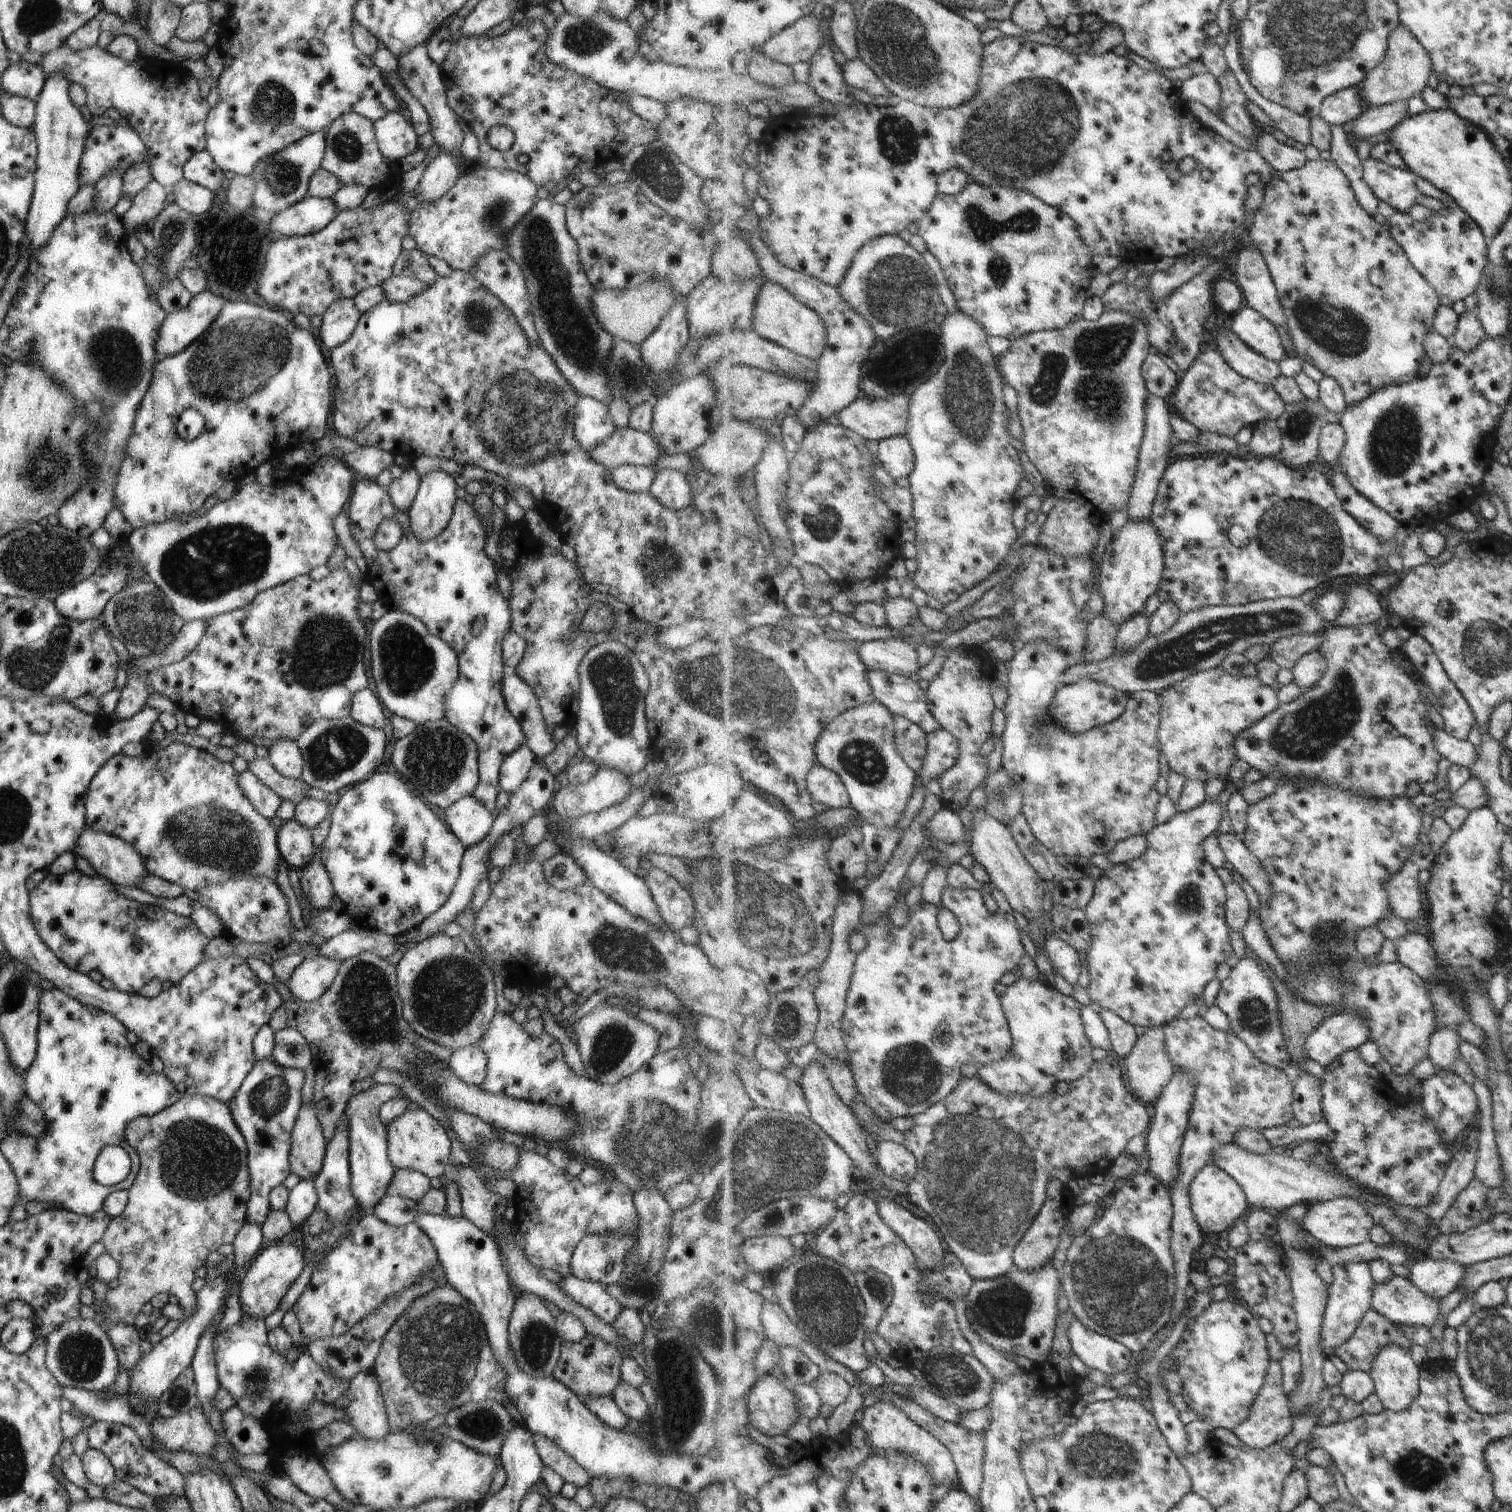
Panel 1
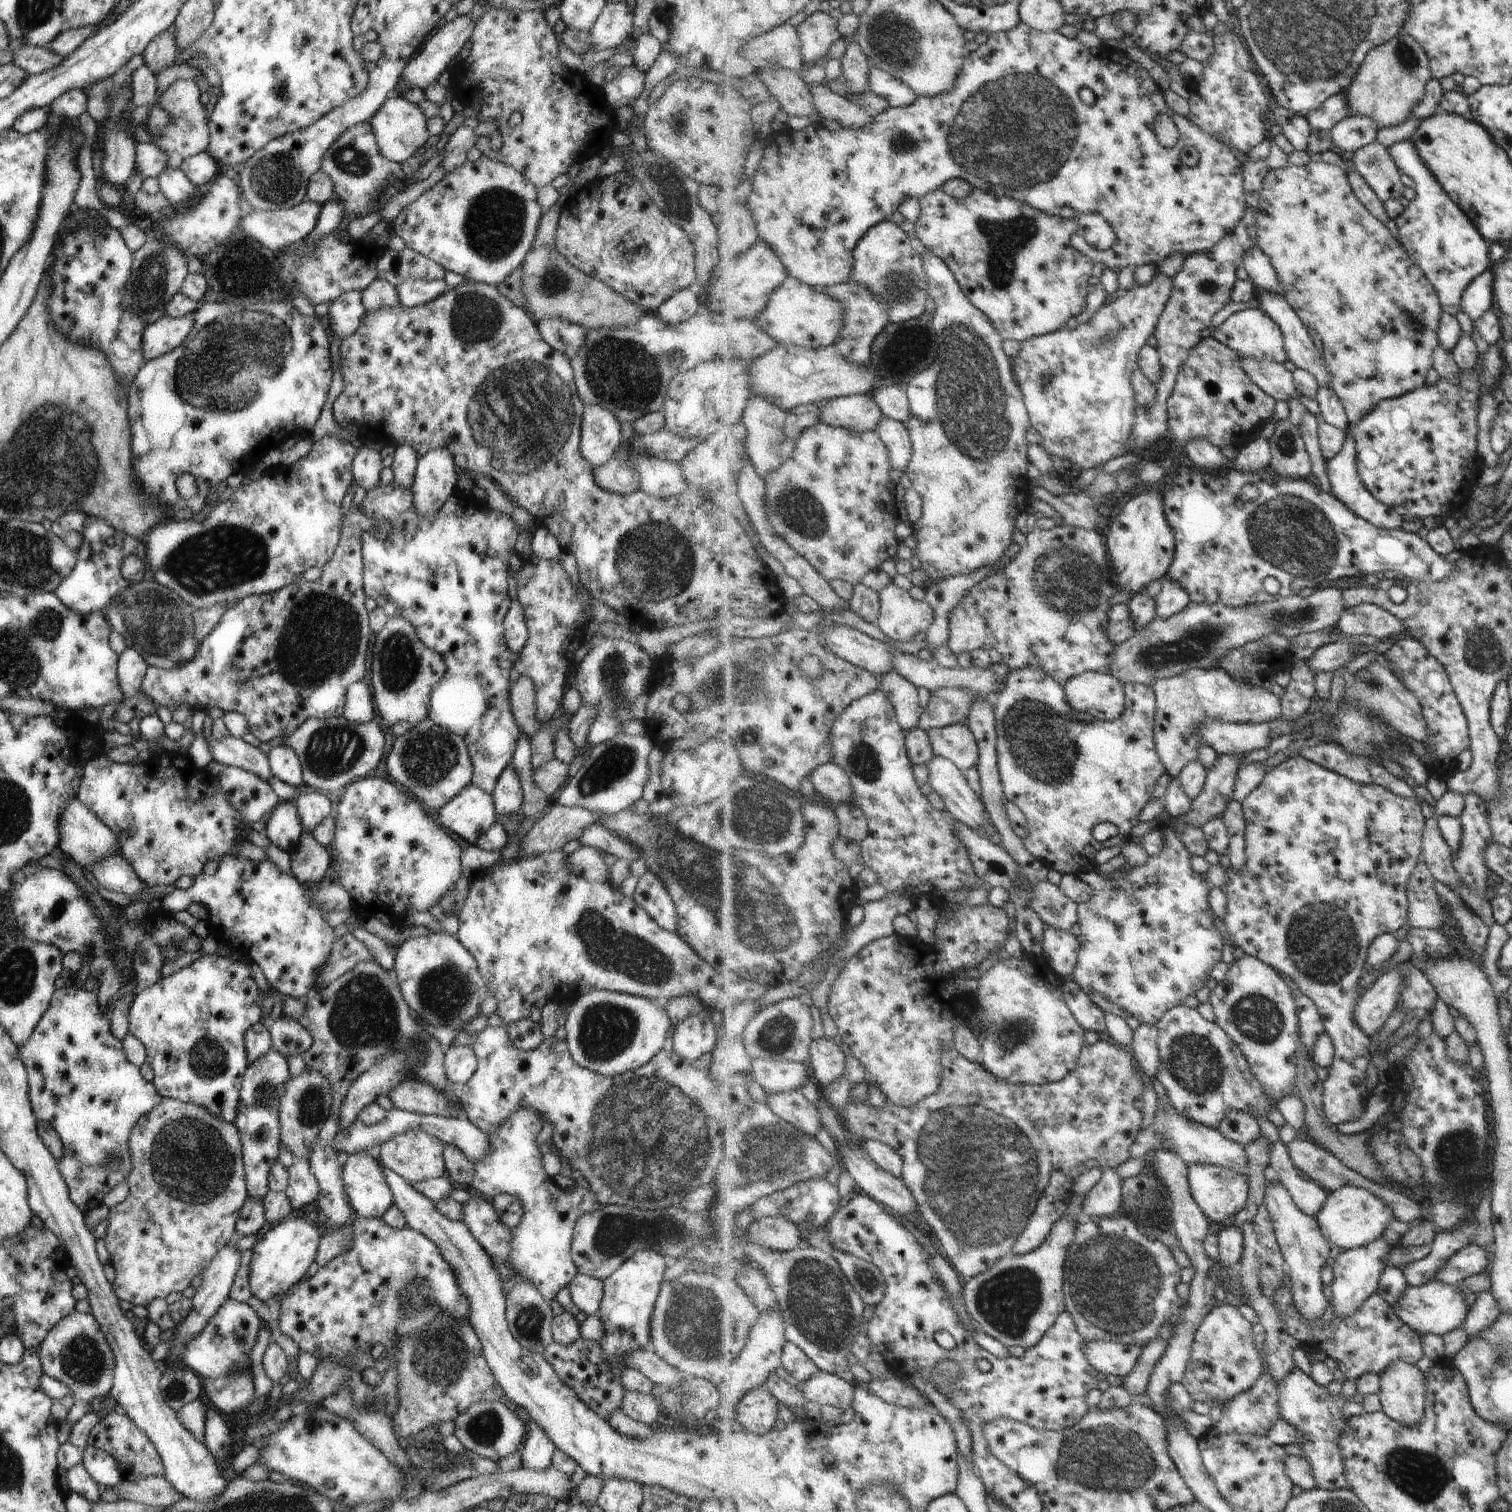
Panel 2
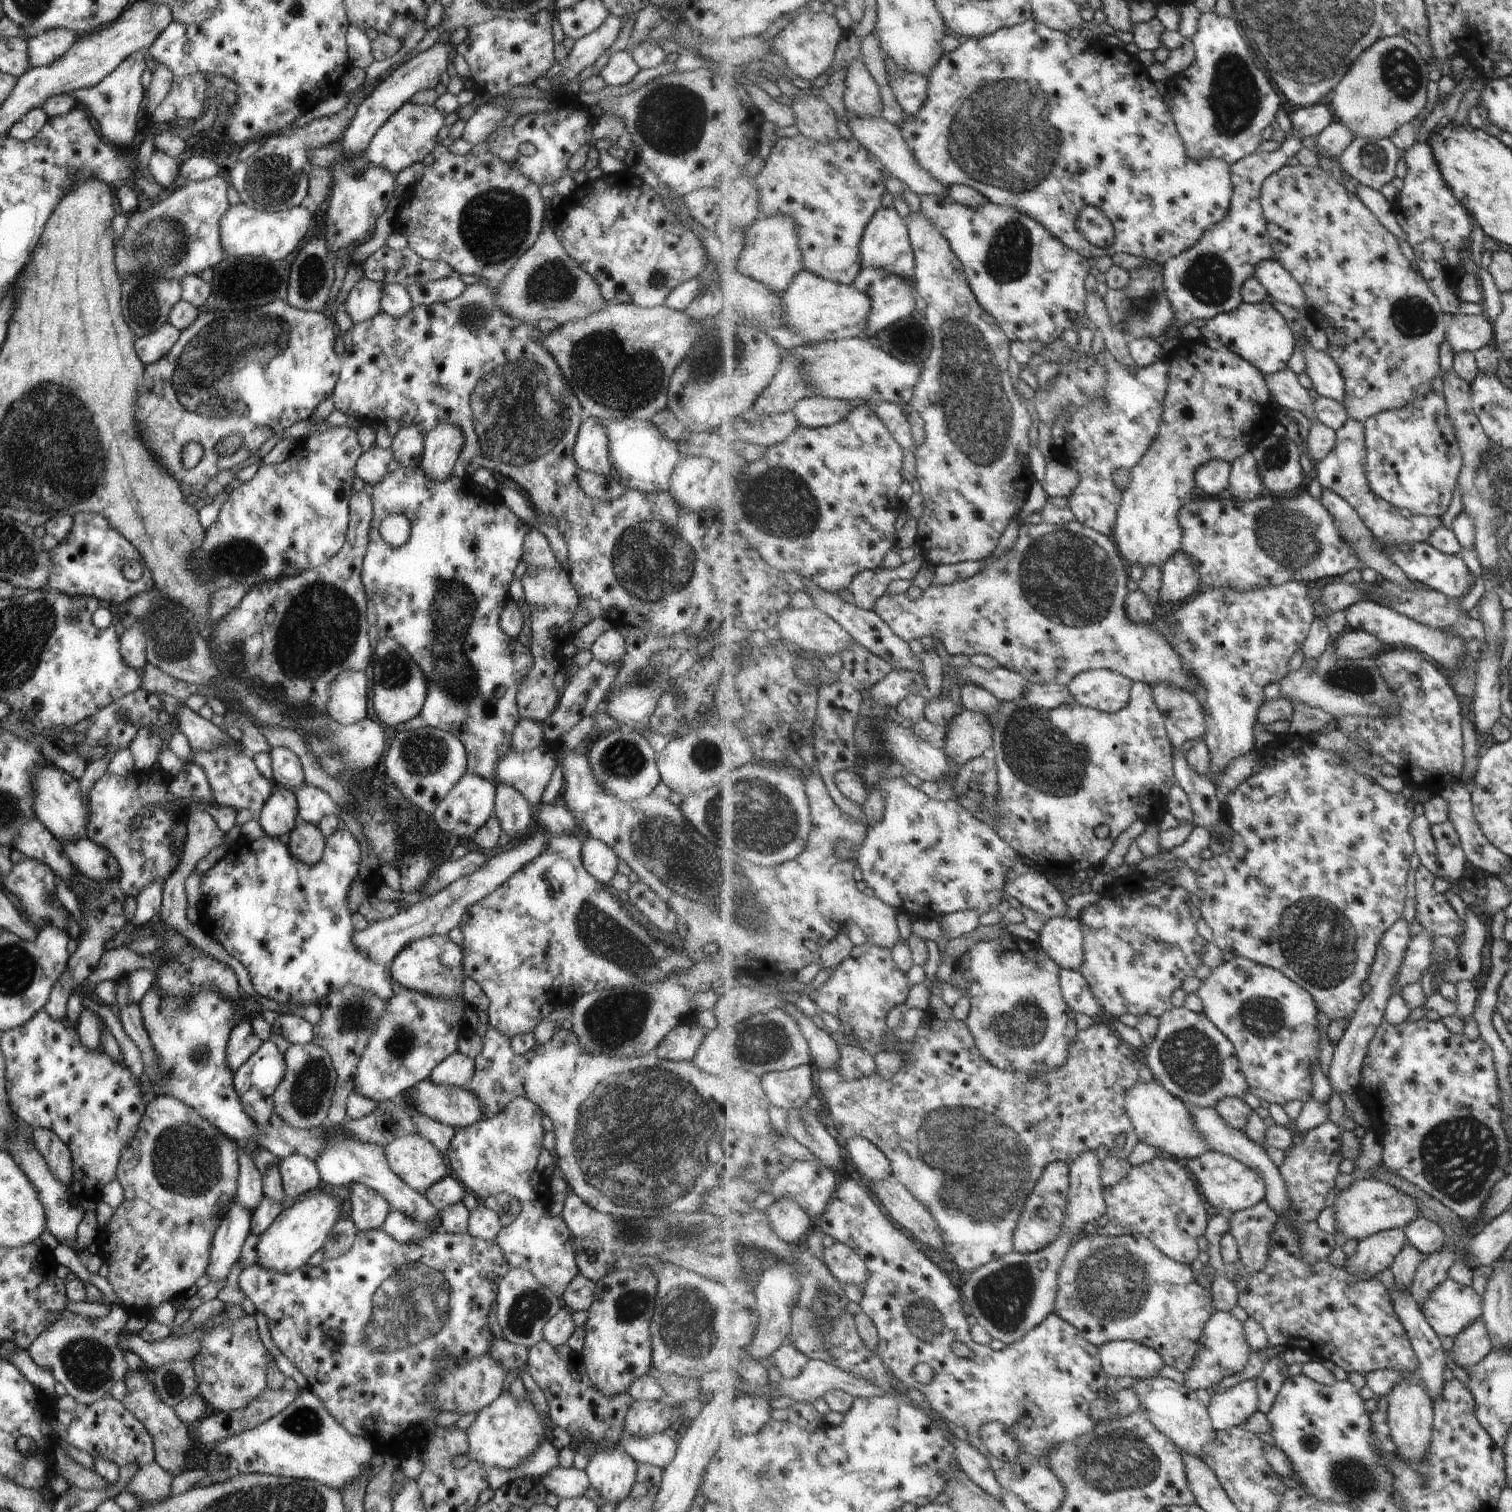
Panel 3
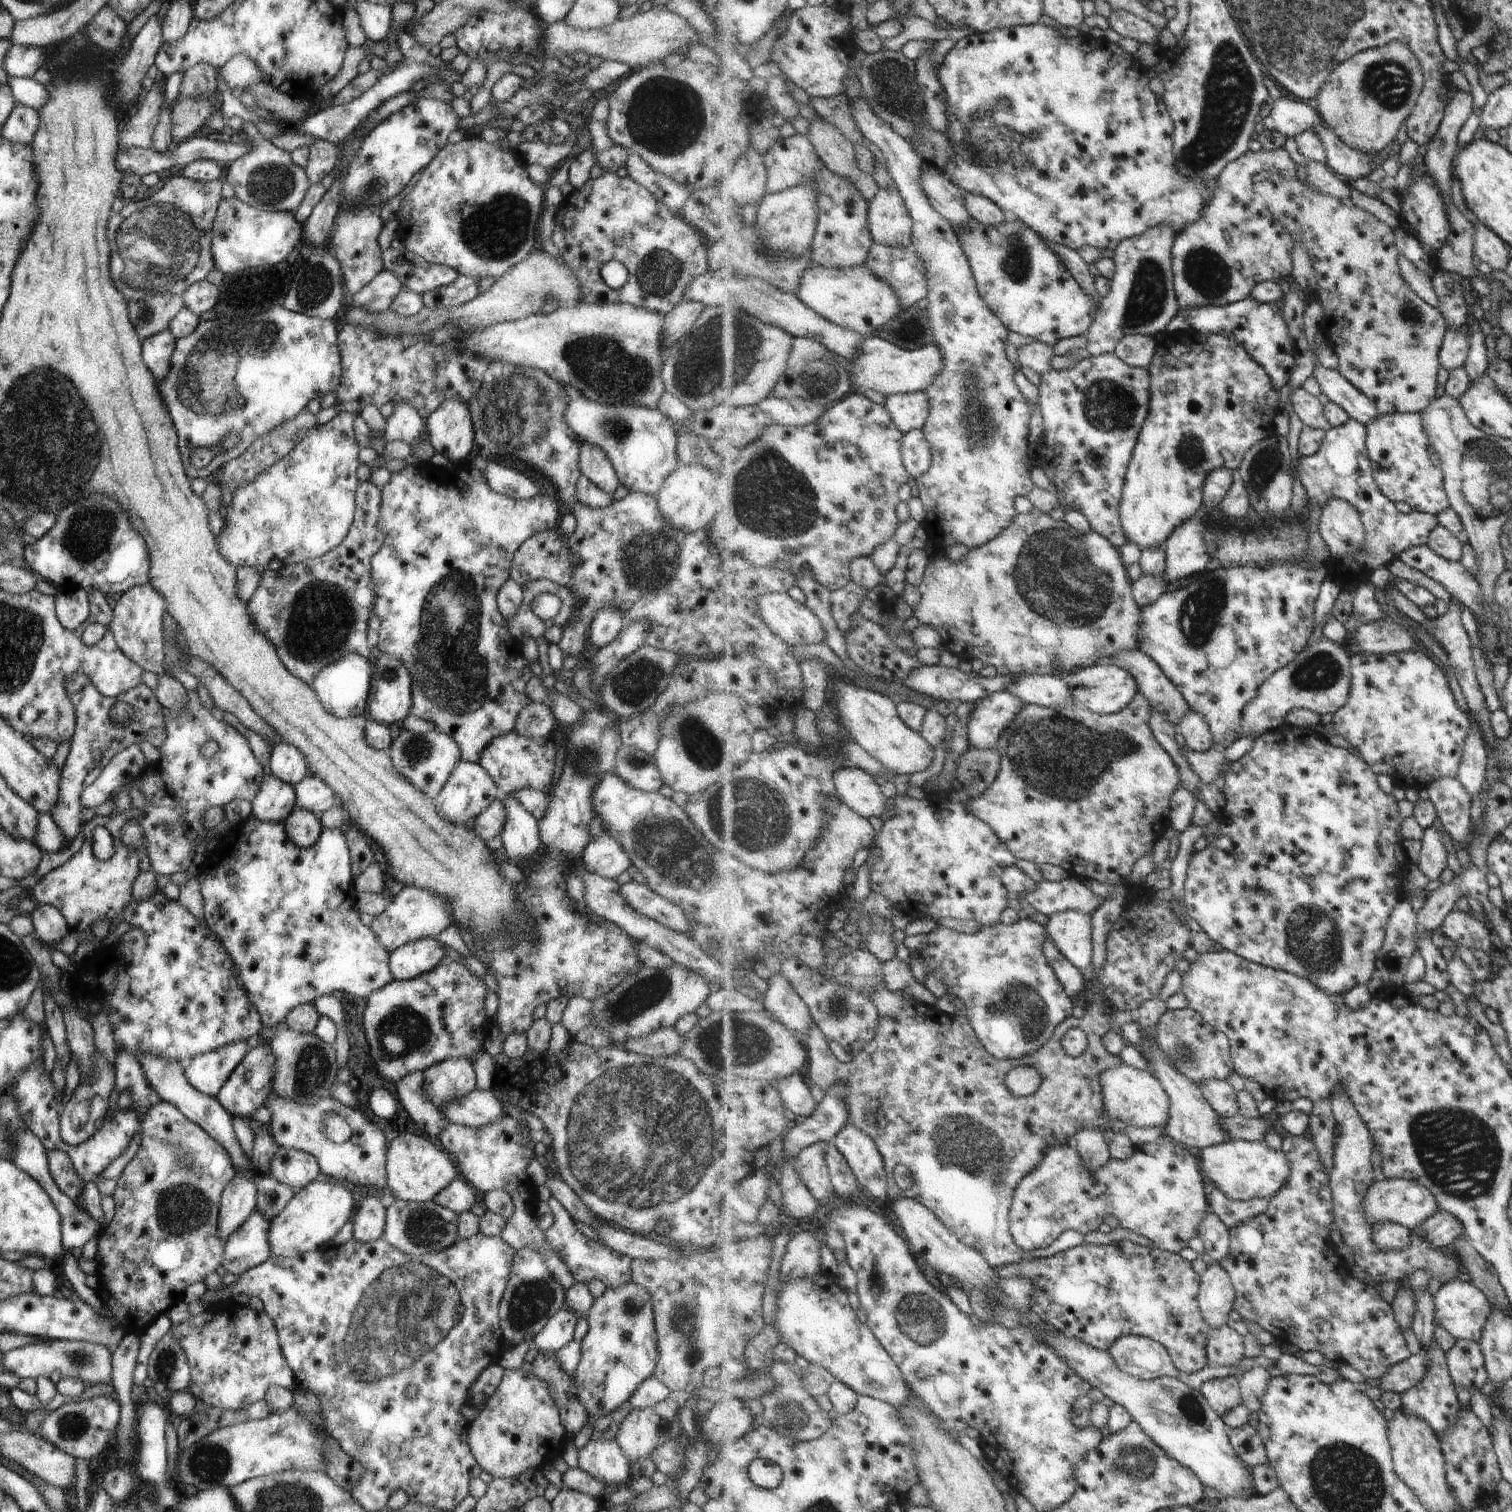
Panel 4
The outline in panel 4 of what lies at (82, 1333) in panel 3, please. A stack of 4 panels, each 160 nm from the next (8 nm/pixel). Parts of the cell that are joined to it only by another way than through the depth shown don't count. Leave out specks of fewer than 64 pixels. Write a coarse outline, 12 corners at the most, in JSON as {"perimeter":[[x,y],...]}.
{"perimeter":[[45,1339],[2,1354],[20,1379],[111,1380],[105,1345]]}

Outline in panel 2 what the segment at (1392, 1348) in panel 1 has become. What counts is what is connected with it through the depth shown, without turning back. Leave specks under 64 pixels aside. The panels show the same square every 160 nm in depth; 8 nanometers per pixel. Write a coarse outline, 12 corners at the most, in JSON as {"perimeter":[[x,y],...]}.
{"perimeter":[[1406,1360],[1380,1376],[1382,1409],[1414,1427],[1425,1416],[1426,1373]]}

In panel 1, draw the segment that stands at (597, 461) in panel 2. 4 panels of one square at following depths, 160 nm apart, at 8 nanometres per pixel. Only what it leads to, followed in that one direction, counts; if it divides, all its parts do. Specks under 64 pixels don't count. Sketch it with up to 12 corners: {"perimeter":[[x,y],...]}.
{"perimeter":[[605,403],[573,405],[573,436],[592,449],[615,430]]}

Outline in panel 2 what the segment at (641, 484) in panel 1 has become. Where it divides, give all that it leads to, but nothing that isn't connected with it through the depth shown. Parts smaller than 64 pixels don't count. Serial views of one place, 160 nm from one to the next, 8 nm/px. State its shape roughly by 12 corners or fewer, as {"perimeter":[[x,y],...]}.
{"perimeter":[[612,456],[592,470],[606,491],[638,490],[638,474],[625,457]]}

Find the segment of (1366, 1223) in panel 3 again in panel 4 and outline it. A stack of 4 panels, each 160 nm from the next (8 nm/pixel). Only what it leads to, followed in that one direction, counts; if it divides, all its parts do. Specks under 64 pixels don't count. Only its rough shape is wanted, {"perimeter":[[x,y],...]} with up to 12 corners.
{"perimeter":[[1416,1180],[1375,1181],[1364,1196],[1372,1225],[1413,1230],[1441,1208]]}

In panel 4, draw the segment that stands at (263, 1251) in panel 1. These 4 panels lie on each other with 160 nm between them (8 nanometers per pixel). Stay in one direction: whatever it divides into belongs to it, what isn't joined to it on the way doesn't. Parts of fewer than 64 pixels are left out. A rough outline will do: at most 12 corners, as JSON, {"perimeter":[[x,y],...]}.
{"perimeter":[[311,1181],[270,1220],[271,1255],[319,1251],[353,1210],[343,1186]]}

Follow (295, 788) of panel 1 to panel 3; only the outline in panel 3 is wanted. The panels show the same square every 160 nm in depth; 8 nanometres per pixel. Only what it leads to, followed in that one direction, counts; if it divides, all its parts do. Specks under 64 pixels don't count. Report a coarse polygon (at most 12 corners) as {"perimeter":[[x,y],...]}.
{"perimeter":[[184,704],[173,718],[193,751],[211,751],[228,740]]}

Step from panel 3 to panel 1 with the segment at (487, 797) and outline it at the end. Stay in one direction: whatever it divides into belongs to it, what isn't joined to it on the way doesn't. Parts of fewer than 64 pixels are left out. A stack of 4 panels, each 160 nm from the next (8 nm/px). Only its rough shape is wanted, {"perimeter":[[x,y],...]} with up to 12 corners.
{"perimeter":[[467,795],[444,810],[445,824],[466,847],[494,817]]}

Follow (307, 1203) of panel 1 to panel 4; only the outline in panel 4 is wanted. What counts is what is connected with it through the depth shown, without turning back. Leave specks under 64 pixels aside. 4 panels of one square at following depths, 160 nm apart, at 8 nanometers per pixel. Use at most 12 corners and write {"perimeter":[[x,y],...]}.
{"perimeter":[[278,1147],[269,1176],[294,1190],[321,1174],[313,1156]]}

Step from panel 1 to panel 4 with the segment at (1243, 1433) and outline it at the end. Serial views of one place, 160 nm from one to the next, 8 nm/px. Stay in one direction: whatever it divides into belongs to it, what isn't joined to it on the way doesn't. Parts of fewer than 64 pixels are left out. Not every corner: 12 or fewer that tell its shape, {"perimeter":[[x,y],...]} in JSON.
{"perimeter":[[1240,1379],[1207,1381],[1200,1391],[1222,1419],[1243,1404]]}

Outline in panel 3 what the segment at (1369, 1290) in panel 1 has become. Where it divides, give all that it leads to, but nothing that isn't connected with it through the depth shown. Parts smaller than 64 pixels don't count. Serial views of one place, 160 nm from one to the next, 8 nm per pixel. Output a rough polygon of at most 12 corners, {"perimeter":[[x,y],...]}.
{"perimeter":[[1403,1229],[1358,1243],[1343,1268],[1355,1283],[1391,1268],[1409,1243]]}

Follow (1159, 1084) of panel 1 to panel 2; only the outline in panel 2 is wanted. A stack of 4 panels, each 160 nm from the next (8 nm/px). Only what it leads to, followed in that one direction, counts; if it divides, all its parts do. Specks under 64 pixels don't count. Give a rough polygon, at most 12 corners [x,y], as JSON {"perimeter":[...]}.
{"perimeter":[[1142,1023],[1131,1046],[1149,1081],[1161,1068],[1159,1029]]}

